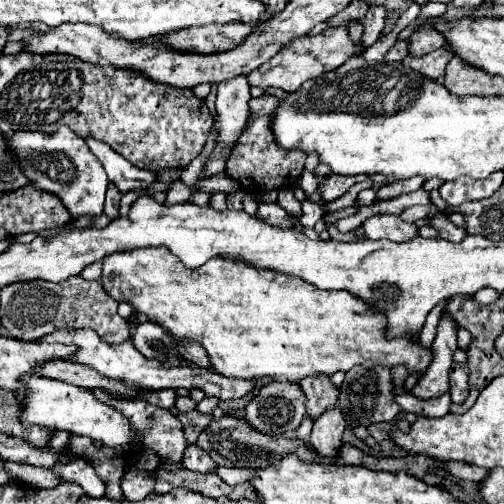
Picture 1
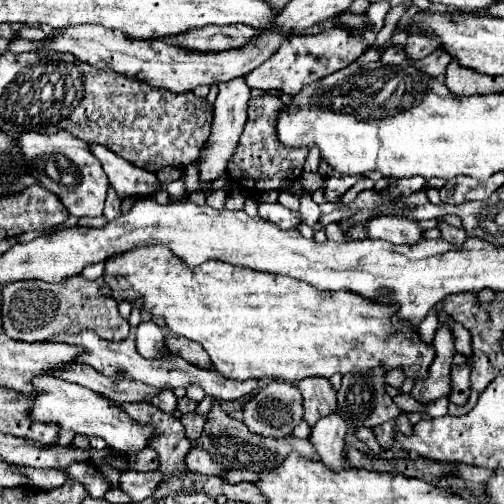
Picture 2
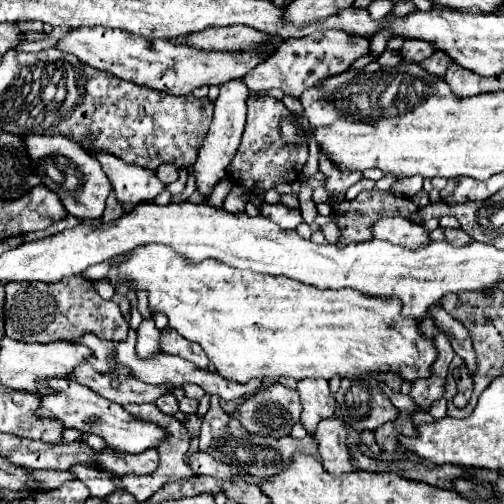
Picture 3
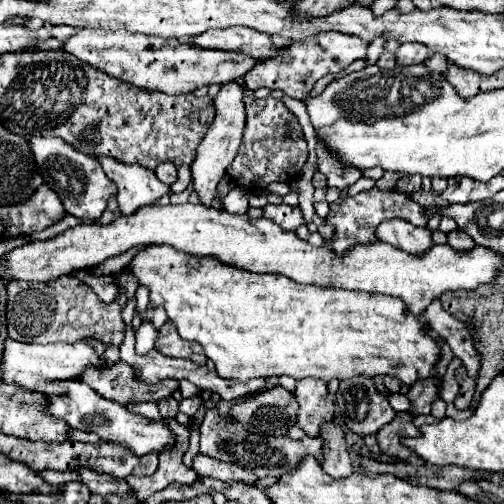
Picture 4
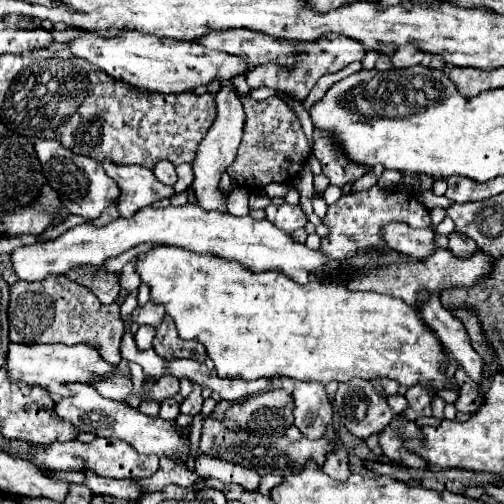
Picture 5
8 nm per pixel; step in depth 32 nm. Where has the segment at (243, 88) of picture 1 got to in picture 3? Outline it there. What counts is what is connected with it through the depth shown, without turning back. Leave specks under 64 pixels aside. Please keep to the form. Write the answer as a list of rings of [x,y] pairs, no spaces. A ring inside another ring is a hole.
[[[232,80],[232,82],[220,86],[220,94],[214,102],[214,106],[216,106],[214,108],[214,120],[210,124],[208,136],[200,144],[198,158],[192,166],[192,172],[196,178],[196,190],[202,194],[204,202],[210,198],[214,186],[226,176],[226,168],[238,150],[240,136],[242,136],[244,124],[246,124],[246,98],[248,98],[248,88],[242,80]]]

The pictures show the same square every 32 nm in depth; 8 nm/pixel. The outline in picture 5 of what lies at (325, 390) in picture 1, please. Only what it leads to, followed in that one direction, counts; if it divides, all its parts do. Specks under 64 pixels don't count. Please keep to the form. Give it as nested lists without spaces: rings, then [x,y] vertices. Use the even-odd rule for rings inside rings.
[[[318,382],[294,384],[294,426],[304,438],[322,438],[332,424],[332,402]]]

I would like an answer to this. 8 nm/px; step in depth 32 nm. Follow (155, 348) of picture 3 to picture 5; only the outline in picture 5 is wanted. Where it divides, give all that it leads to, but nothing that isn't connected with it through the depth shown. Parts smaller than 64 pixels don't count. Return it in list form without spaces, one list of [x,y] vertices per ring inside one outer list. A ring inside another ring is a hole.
[[[140,326],[136,332],[136,344],[140,350],[148,350],[152,348],[152,340],[154,340],[154,328],[152,326]]]

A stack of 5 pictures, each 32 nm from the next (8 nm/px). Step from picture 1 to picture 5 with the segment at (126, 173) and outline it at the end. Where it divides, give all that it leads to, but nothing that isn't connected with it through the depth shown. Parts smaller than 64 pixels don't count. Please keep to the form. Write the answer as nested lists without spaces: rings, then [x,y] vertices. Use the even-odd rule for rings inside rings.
[[[108,160],[102,162],[104,170],[110,178],[116,180],[120,186],[120,202],[118,202],[118,212],[122,218],[134,216],[138,210],[152,206],[158,200],[174,196],[172,186],[160,184],[160,180],[152,174],[152,170],[142,168],[142,166],[118,166]]]

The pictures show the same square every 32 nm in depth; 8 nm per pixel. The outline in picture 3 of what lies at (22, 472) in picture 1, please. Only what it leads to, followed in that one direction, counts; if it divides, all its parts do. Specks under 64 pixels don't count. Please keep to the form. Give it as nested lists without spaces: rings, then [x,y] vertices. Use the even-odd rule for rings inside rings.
[[[34,470],[32,476],[34,476],[34,480],[36,480],[36,484],[38,484],[40,488],[50,488],[50,490],[60,488],[66,480],[76,478],[76,476],[70,474],[70,472],[56,472],[56,470]]]

